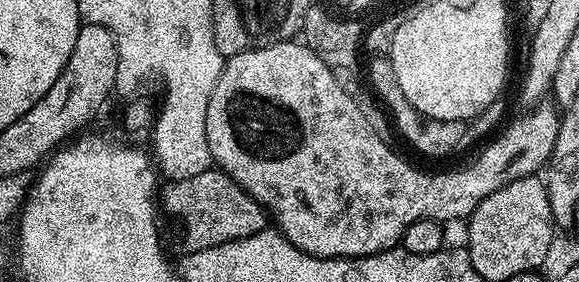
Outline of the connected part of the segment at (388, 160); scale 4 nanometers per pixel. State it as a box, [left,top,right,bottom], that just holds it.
[206,40,560,260]

